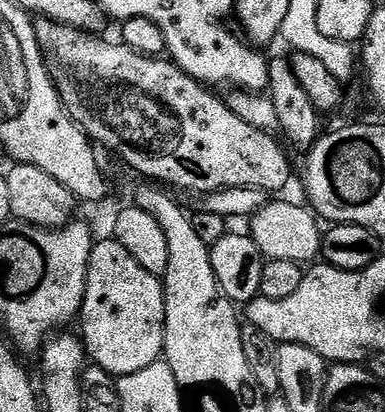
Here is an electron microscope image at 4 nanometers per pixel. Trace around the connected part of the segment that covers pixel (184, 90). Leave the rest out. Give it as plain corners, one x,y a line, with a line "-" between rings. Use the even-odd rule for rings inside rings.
40,17
35,20
34,24
38,46
42,50
46,63
46,71
50,74
50,80
54,82
54,88
57,89
62,104
66,107
66,112
74,118
74,122
82,128
82,132
99,148
107,147
108,150
115,151
132,170
139,171
142,177
150,181
157,181
170,189
179,187
182,191
202,191
201,193
222,191
225,187
255,187
256,189
277,193
277,191
282,191
289,185
290,159
282,149
283,144
281,142
278,144
271,132
256,129
252,125
248,125
248,121
240,121
240,117
236,117
236,113
232,113
227,109
221,98
217,99
214,96
217,94
211,88
196,82
191,75
185,75
169,58
141,55
121,41
109,43
106,37
90,35
88,32
78,31
74,27
65,27
50,19

